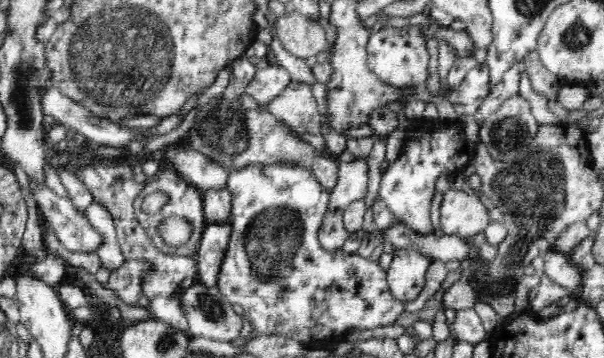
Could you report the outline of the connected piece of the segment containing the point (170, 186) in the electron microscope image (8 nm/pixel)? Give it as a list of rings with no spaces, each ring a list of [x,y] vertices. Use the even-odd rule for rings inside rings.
[[[161,165],[160,170],[145,183],[147,187],[139,193],[139,197],[135,199],[135,213],[134,215],[138,219],[138,222],[143,226],[143,229],[149,234],[153,243],[163,252],[174,255],[187,255],[190,254],[191,257],[197,256],[197,249],[199,241],[204,229],[204,223],[207,218],[204,216],[204,205],[202,203],[201,191],[199,191],[195,186],[191,186],[189,183],[185,182],[174,169],[167,169],[167,166]],[[153,191],[161,191],[162,193],[167,193],[169,195],[170,201],[156,214],[149,214],[141,211],[141,203],[143,203],[143,197],[147,197],[149,193]],[[171,216],[181,216],[188,220],[193,226],[191,237],[187,243],[181,247],[170,246],[161,235],[159,235],[159,230],[157,230],[157,225],[161,223],[164,219]]]

